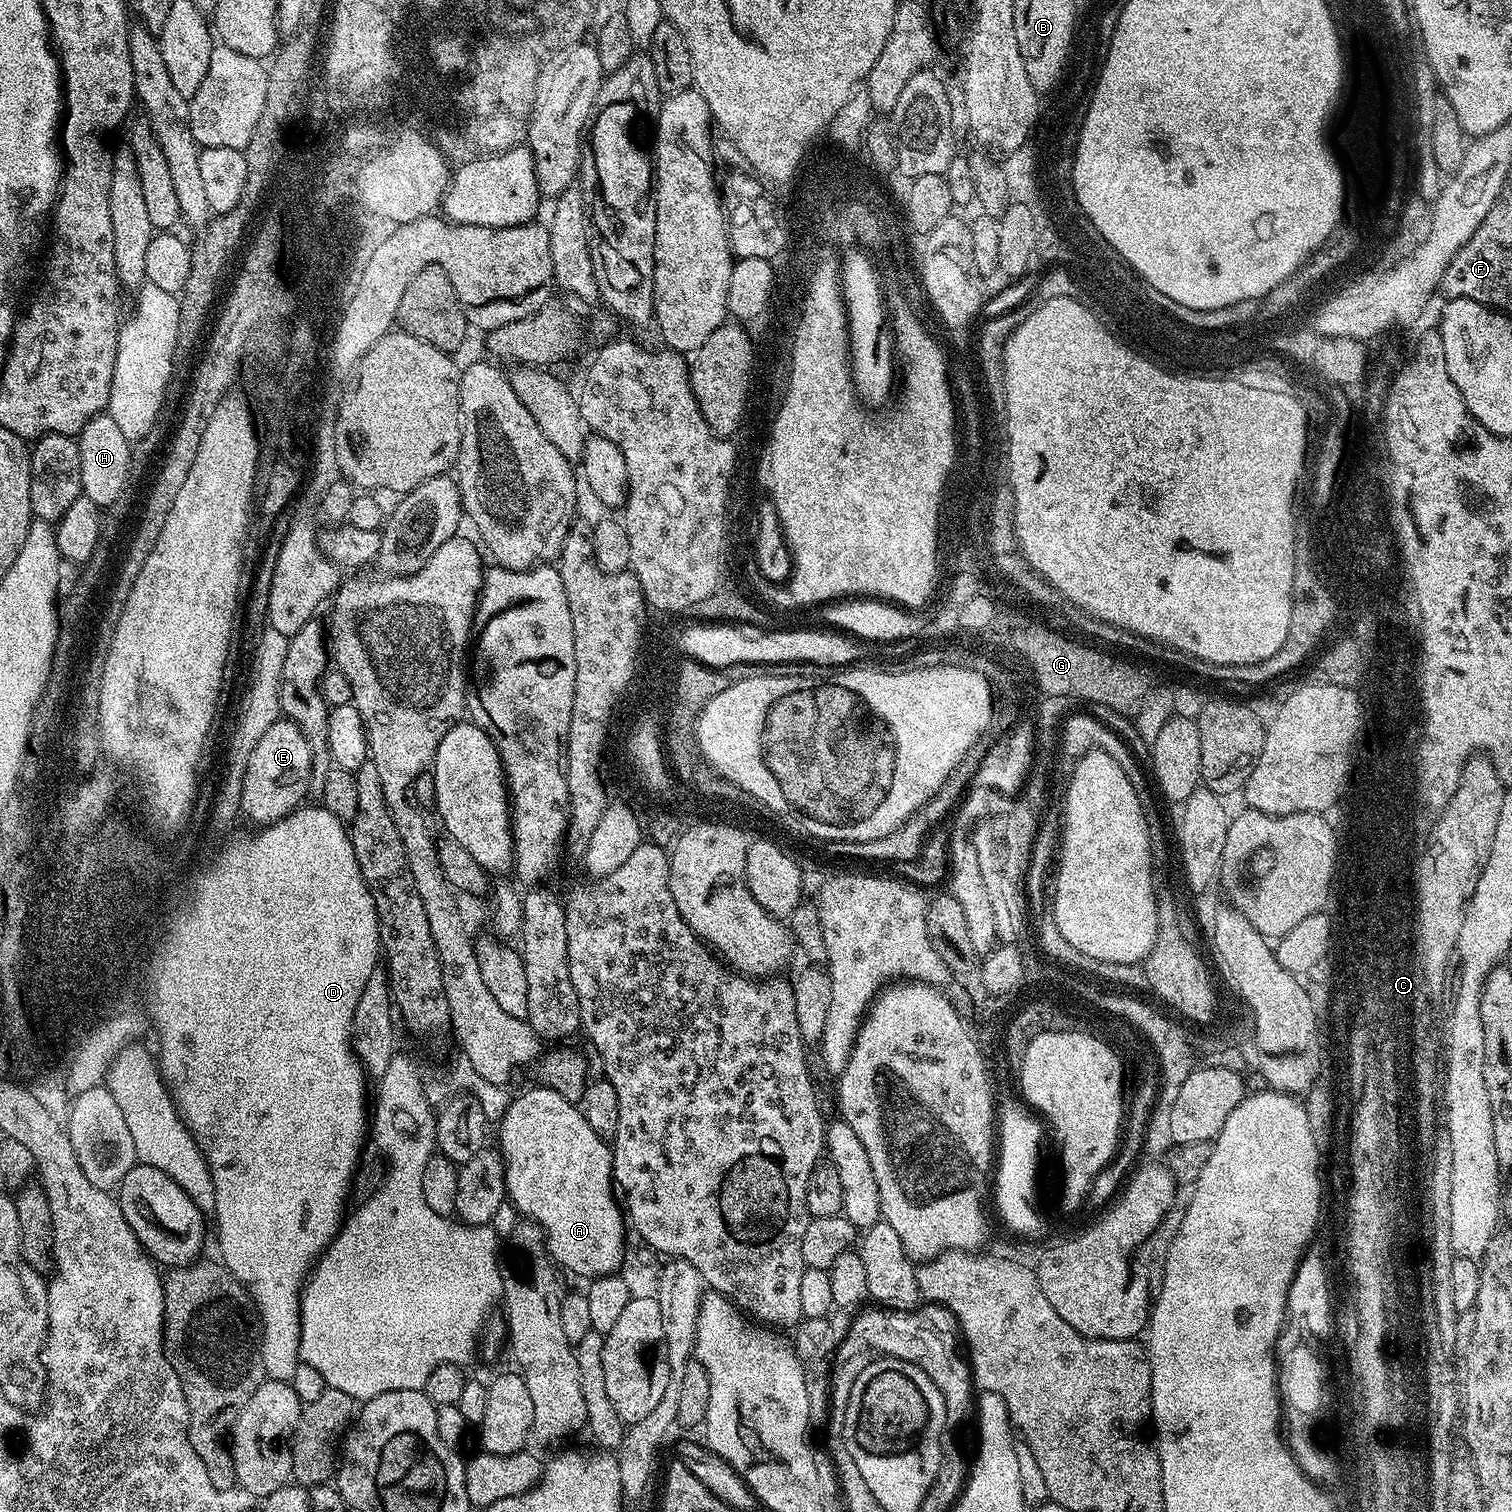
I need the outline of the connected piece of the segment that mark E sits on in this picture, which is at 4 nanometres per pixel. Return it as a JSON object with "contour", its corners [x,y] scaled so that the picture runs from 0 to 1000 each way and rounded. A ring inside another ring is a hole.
{"contour":[[[186,475],[173,485],[171,493],[164,502],[164,509],[160,515],[159,536],[161,542],[167,542],[169,546],[177,546],[191,540],[202,531],[204,518],[206,516],[208,495],[202,485],[194,476]]]}

